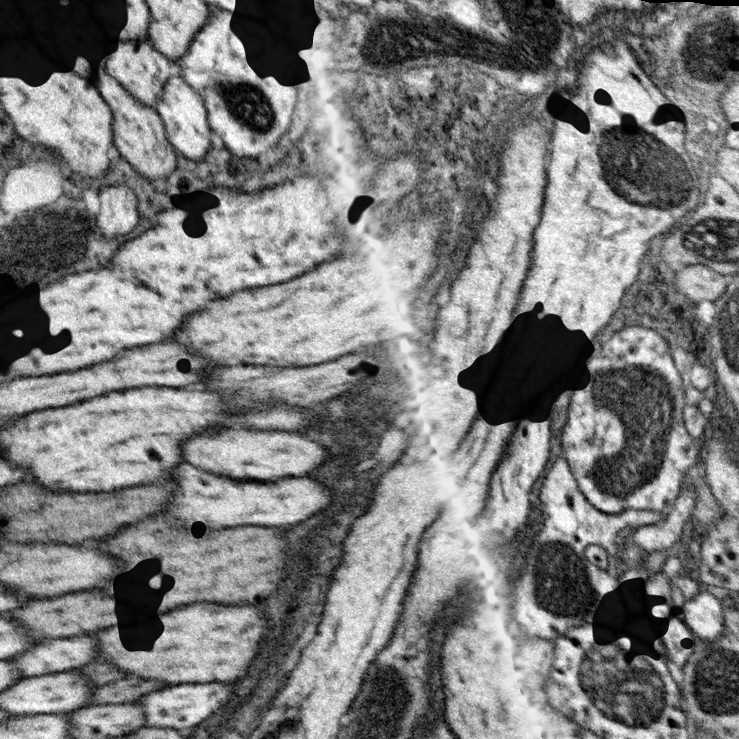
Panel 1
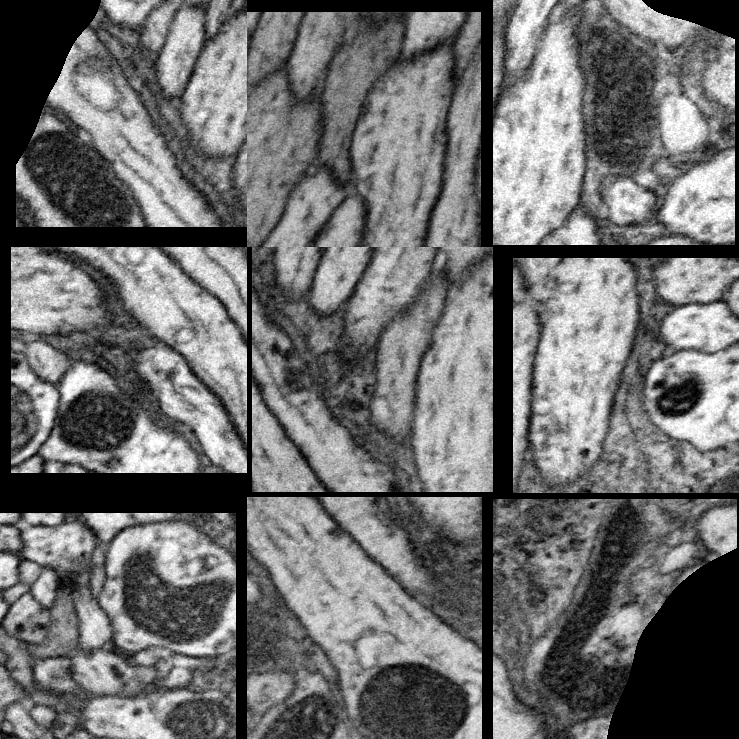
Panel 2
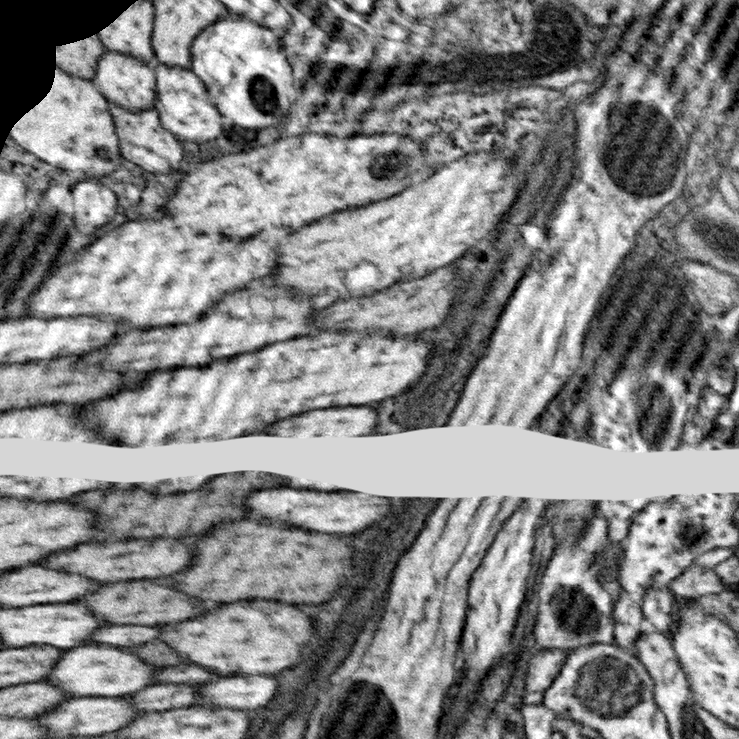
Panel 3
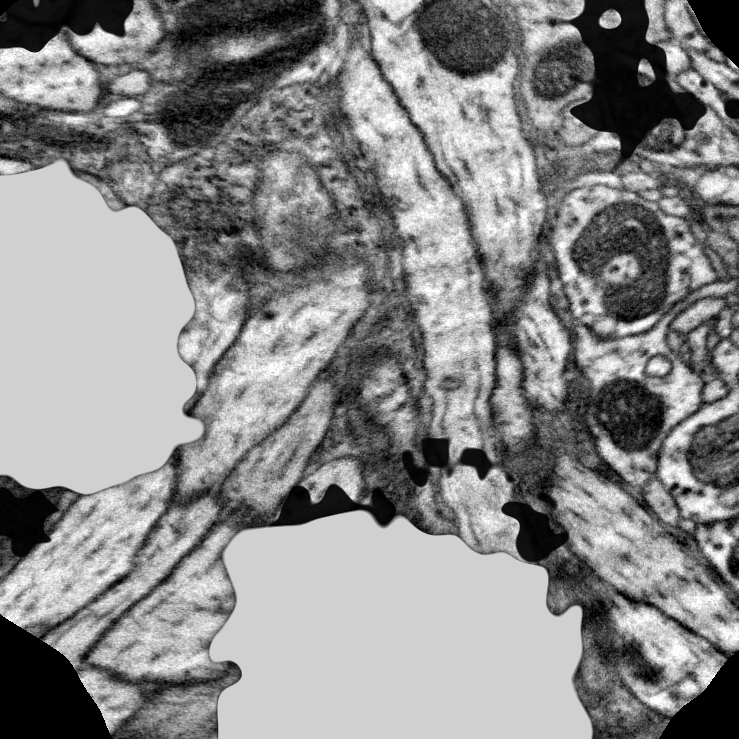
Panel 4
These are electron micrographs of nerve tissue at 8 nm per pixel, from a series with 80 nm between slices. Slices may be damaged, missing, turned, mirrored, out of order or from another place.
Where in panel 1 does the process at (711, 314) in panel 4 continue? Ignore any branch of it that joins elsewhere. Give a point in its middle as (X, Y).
(660, 536)

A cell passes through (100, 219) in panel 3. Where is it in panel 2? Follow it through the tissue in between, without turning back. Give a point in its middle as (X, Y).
(628, 205)

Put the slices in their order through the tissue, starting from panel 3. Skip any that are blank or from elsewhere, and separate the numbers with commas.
3, 2, 1, 4

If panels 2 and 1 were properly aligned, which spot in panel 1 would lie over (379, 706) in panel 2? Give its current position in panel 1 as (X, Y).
(661, 193)

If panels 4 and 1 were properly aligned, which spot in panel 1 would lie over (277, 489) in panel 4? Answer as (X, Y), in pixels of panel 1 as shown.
(226, 411)

